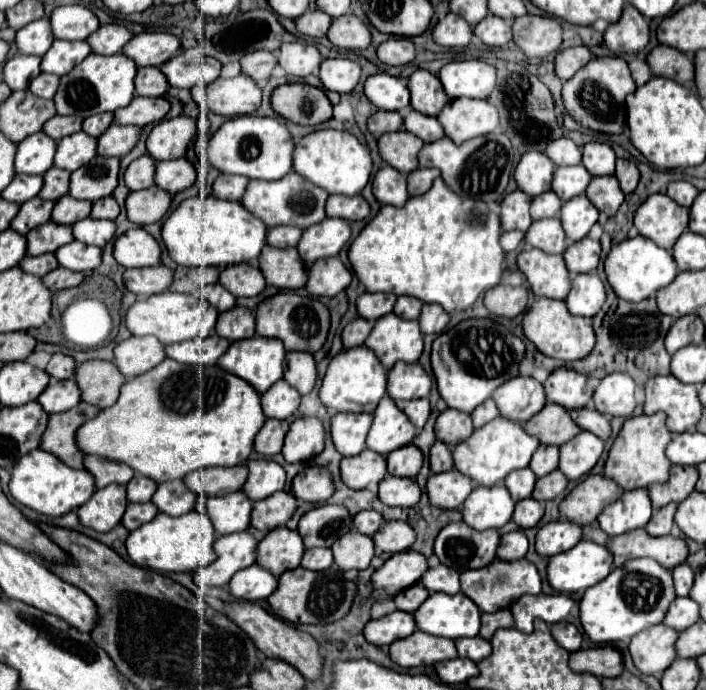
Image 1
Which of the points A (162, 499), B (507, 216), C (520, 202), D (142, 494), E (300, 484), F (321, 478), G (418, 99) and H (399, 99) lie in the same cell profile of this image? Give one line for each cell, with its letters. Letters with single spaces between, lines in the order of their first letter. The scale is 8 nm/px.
A
B C
D
E F
G
H

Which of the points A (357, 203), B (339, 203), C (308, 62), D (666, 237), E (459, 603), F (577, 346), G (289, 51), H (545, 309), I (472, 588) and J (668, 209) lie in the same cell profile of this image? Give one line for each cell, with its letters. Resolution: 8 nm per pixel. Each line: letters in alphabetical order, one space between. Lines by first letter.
A B
C G
D J
E
F H
I

